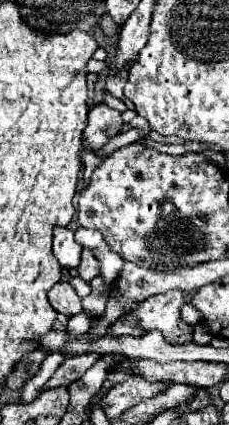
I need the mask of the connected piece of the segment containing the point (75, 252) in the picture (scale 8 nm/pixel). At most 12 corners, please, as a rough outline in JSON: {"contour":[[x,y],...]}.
{"contour":[[55,229],[53,255],[63,269],[73,269],[81,259],[81,245],[73,231]]}

